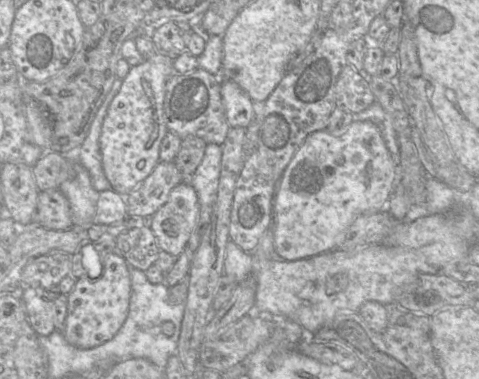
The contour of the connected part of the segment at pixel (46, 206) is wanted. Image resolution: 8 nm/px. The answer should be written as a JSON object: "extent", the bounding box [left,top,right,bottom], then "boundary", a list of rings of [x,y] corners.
{"extent":[35,189,73,231],"boundary":[[[59,189],[39,192],[35,222],[56,231],[73,226],[68,199]]]}

